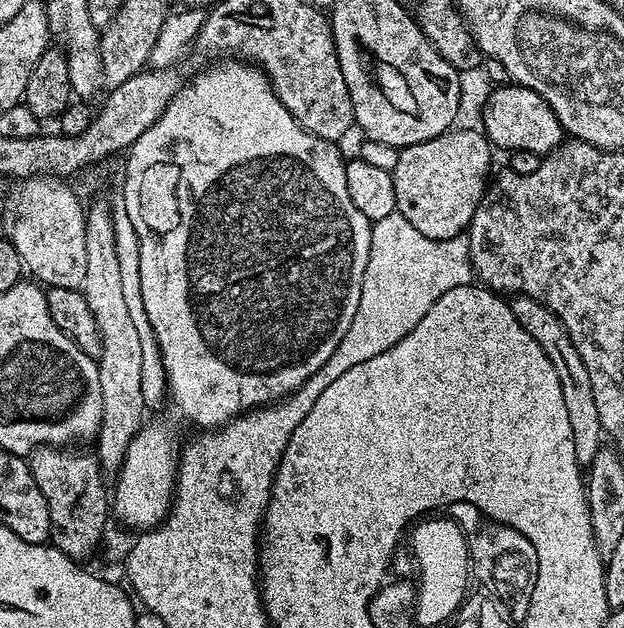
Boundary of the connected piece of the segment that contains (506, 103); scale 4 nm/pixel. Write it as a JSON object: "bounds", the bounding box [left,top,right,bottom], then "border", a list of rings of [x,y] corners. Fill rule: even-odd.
{"bounds":[482,82,565,154],"border":[[[509,82],[493,87],[484,104],[484,125],[482,131],[488,143],[497,149],[508,148],[512,152],[530,150],[547,154],[557,148],[565,139],[564,127],[558,122],[554,110],[534,90],[521,84]]]}

